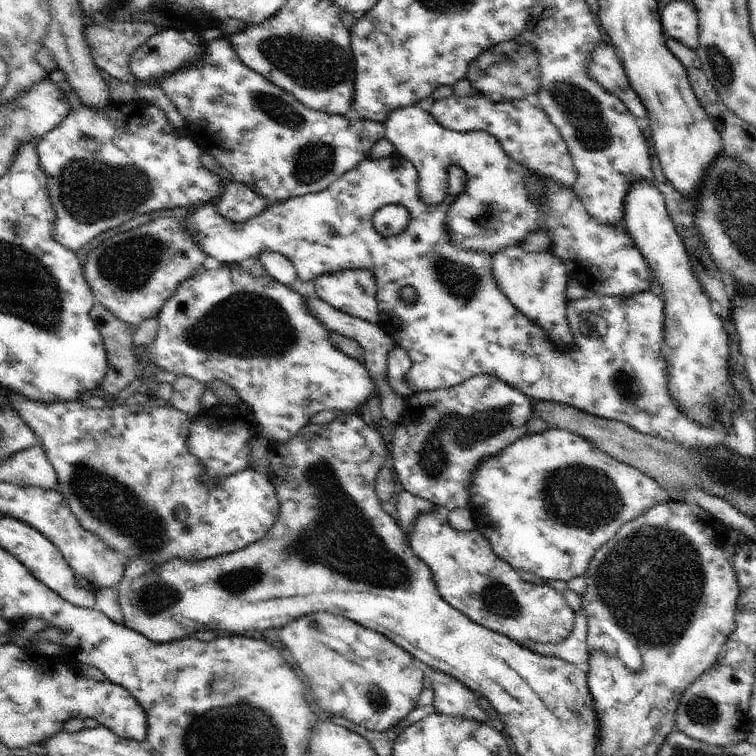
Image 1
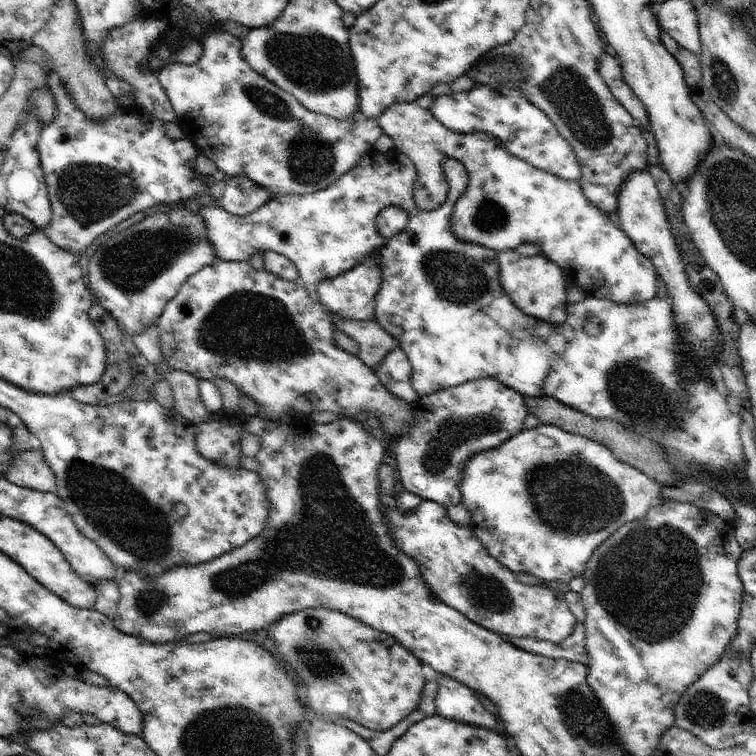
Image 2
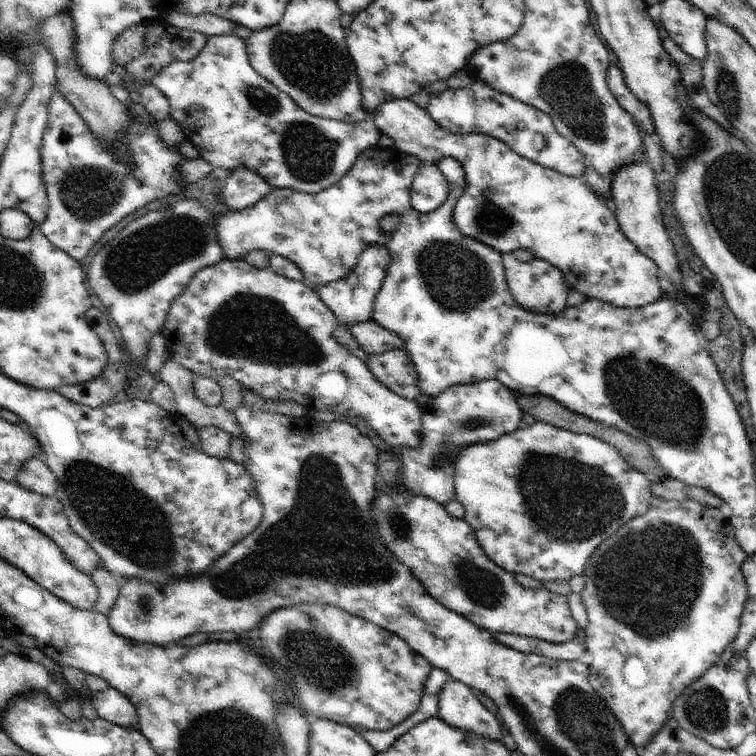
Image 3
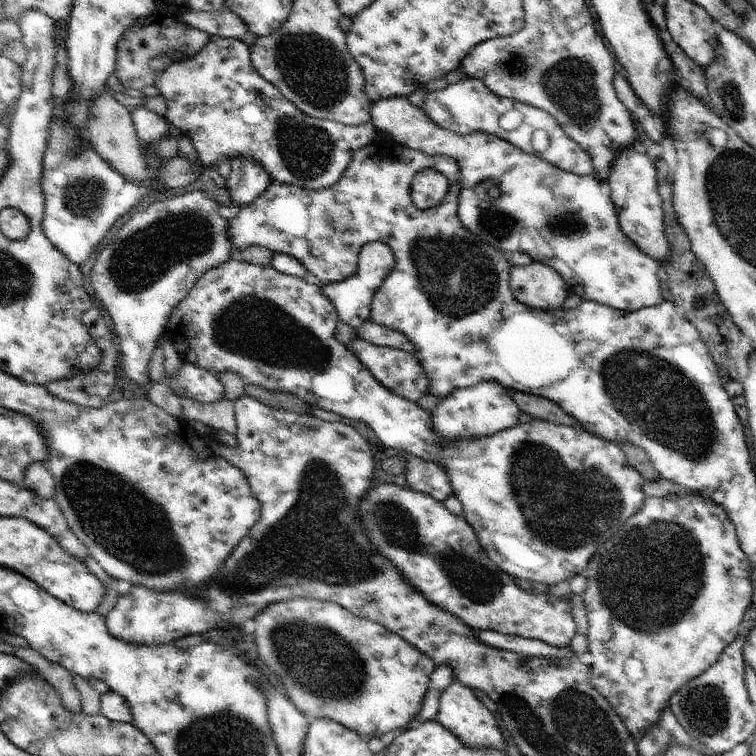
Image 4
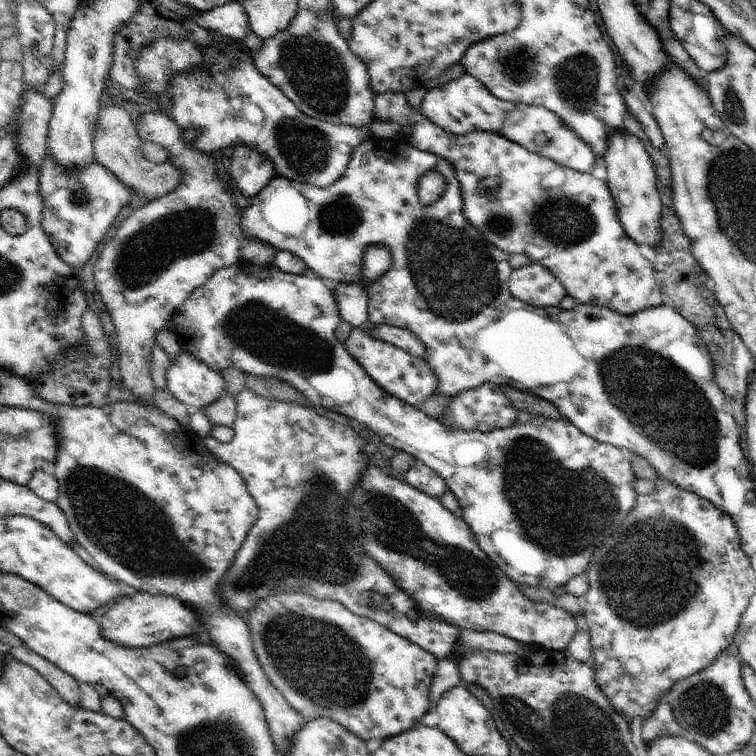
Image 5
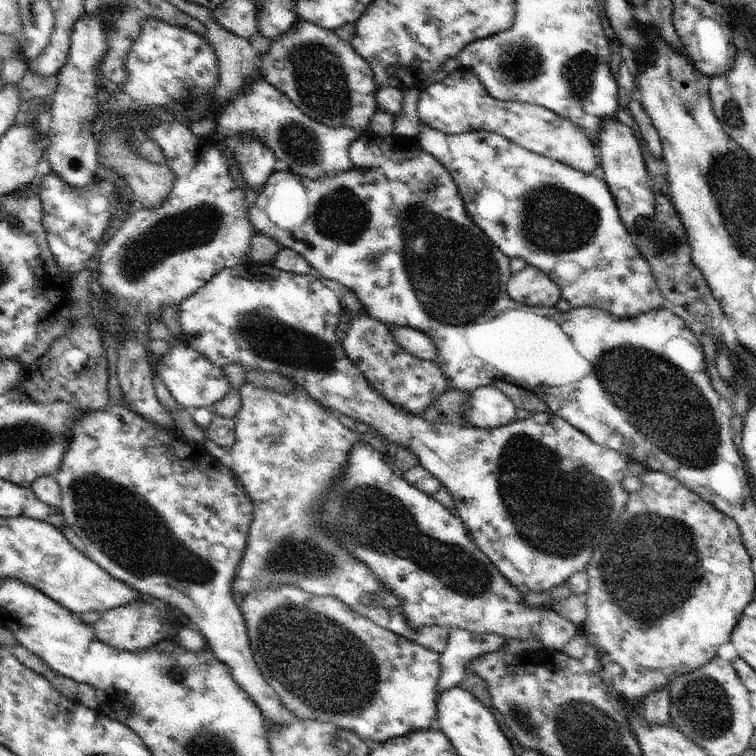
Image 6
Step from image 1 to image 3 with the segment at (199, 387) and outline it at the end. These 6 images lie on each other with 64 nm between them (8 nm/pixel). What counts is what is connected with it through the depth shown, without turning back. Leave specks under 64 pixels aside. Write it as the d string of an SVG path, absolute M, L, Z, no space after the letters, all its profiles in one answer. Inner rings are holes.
M169 359L163 364L158 373L161 380L170 385L176 401L176 412L180 413L190 424L197 429L206 426L218 426L232 436L243 439L244 434L236 420L235 413L226 410L222 403L220 406L208 408L194 392L192 384L193 373L186 370L184 366L176 364L174 360Z

